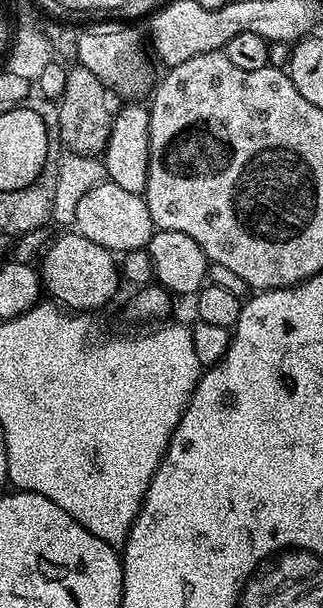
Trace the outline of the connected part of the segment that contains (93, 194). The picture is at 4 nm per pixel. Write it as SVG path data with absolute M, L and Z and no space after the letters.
M111 181L99 183L83 195L76 206L73 224L77 234L94 241L95 244L102 245L103 248L113 253L147 248L156 230L143 196L129 193Z

